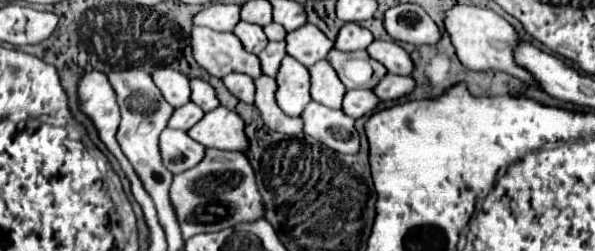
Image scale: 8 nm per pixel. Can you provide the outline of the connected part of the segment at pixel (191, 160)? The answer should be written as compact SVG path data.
M164 129L160 135L160 155L162 163L170 173L182 173L198 165L204 157L204 147L186 137L184 131Z

